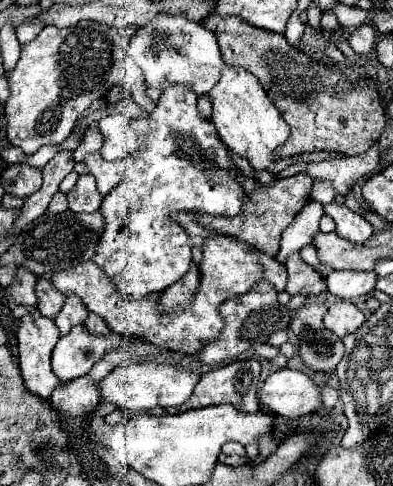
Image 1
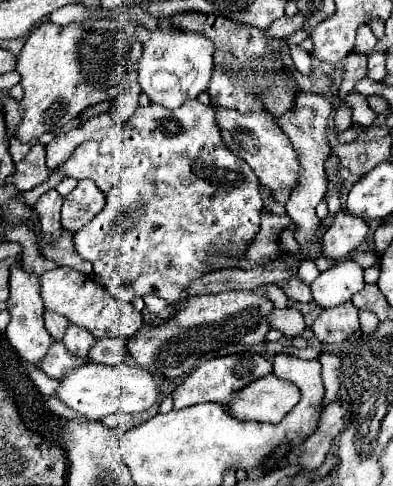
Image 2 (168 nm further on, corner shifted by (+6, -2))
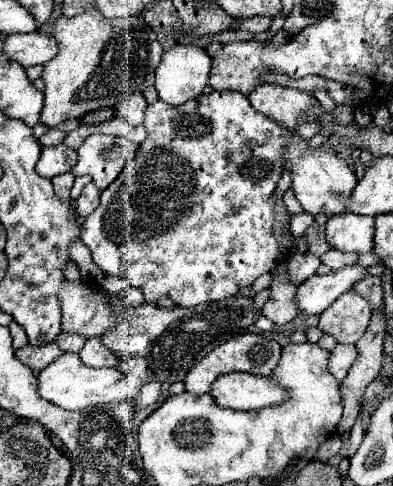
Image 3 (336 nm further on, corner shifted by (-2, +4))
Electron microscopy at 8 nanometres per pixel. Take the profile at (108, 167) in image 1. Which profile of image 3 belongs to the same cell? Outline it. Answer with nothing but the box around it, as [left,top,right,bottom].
[70,134,138,190]

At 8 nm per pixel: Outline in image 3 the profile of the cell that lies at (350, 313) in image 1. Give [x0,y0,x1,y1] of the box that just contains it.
[318,290,370,344]

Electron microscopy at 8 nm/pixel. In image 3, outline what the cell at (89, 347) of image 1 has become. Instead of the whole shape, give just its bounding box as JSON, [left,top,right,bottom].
[16,342,64,370]

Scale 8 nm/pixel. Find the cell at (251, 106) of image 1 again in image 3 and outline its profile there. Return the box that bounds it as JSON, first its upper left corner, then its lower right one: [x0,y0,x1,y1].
[284,132,358,216]

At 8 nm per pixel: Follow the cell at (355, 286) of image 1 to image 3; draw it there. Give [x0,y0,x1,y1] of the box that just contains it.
[296,264,370,314]

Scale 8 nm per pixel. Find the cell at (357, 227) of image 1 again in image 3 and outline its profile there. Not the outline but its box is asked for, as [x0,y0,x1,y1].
[326,214,374,252]

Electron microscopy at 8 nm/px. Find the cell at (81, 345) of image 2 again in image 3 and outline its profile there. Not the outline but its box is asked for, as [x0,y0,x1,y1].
[80,336,118,368]

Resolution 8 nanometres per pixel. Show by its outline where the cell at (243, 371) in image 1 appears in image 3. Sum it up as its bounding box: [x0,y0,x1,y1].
[184,334,280,394]

